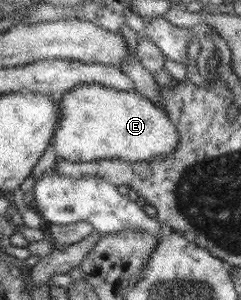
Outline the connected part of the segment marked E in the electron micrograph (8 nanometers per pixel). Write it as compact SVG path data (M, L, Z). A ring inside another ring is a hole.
M100 84L76 86L60 99L60 120L51 144L61 158L70 162L120 159L149 161L171 155L179 136L164 113L138 92L116 90Z

